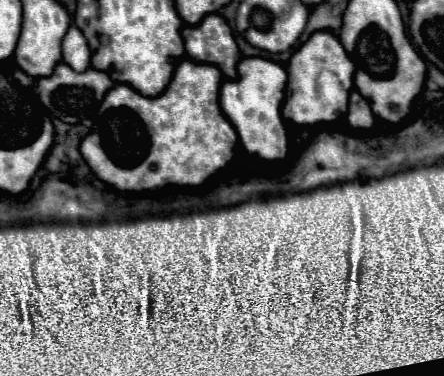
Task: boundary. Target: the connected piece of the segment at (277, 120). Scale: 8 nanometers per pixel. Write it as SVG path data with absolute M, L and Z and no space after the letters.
M244 57L238 65L238 79L224 82L220 89L219 102L223 113L232 121L238 131L240 143L252 155L260 159L276 161L286 157L286 129L280 115L280 105L286 89L286 71L262 57Z

